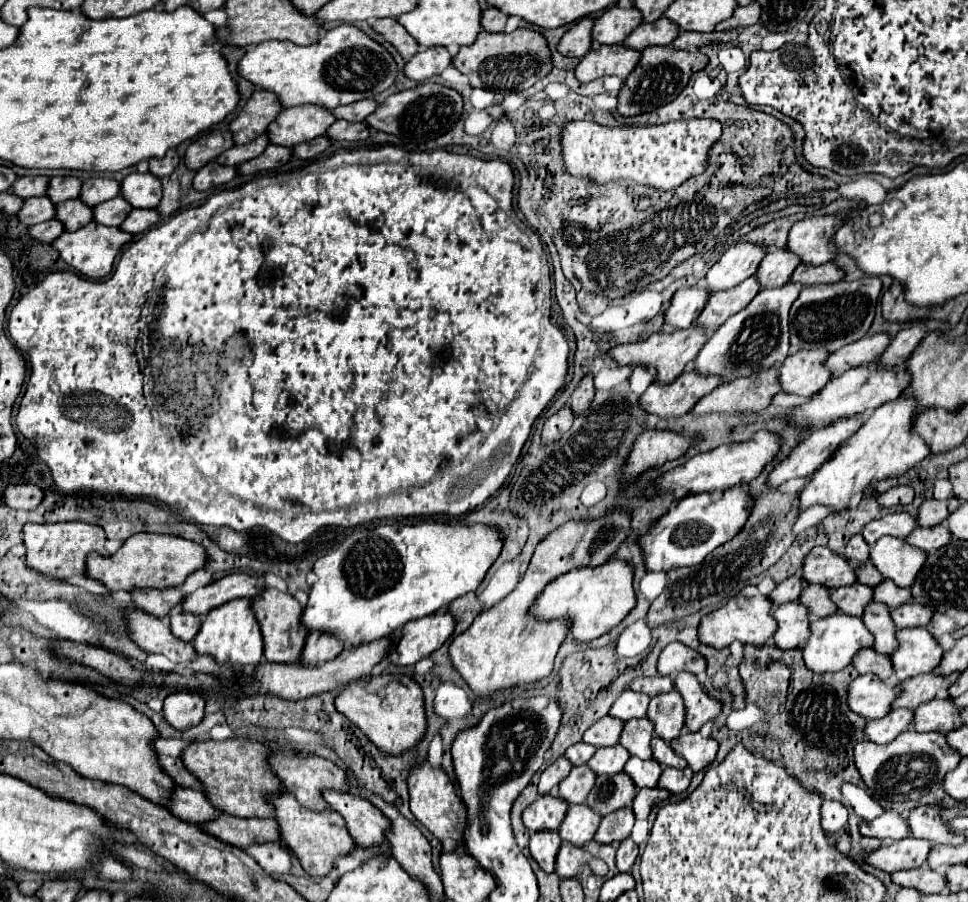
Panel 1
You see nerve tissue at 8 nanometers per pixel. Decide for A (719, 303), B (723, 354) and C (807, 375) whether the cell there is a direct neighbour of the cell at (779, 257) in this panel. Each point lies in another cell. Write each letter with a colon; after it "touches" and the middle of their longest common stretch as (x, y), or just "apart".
A: touches (758, 281)
B: touches (776, 287)
C: apart

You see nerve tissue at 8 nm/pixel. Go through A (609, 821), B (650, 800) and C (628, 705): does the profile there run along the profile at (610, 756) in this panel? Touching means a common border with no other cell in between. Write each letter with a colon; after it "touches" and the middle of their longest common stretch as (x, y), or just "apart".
A: apart
B: apart
C: apart

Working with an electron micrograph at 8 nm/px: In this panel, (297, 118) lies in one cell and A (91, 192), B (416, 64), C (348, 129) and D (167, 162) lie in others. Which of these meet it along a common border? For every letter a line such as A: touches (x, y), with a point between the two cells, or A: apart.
A: apart
B: apart
C: touches (329, 125)
D: apart

